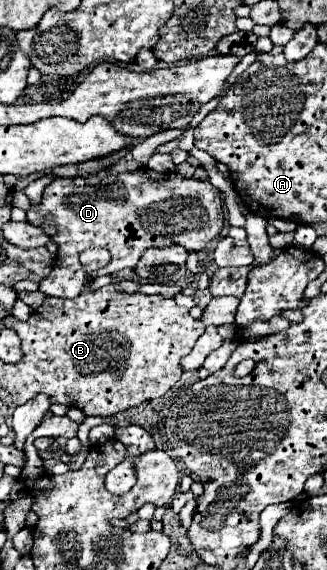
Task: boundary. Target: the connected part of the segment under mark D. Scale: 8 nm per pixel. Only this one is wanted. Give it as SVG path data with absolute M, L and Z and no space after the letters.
M150 168L110 174L98 186L76 186L74 180L70 178L54 178L44 188L42 202L30 208L26 216L28 224L42 228L58 244L56 264L54 270L48 274L48 278L42 280L42 292L46 296L60 296L60 298L76 298L80 294L82 284L86 282L86 272L82 270L78 256L88 248L100 246L112 254L112 260L96 272L96 276L104 276L104 274L116 274L124 268L134 268L142 252L148 248L170 248L172 244L178 244L188 252L204 250L214 238L220 236L220 230L224 226L220 190L214 188L208 180L202 182L194 178L182 178L176 172L160 174Z

